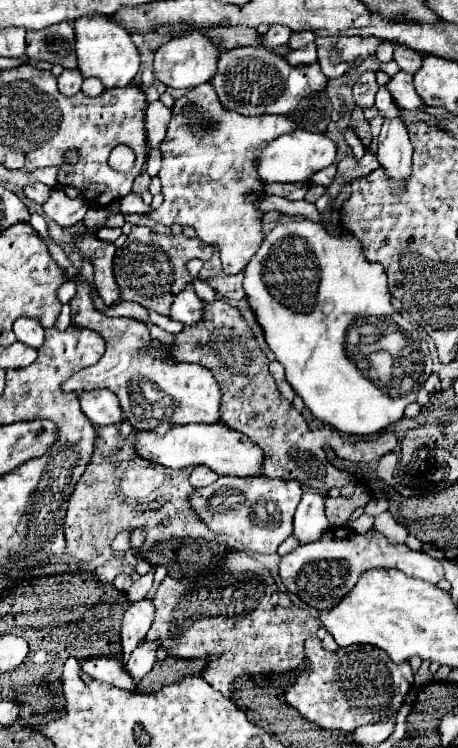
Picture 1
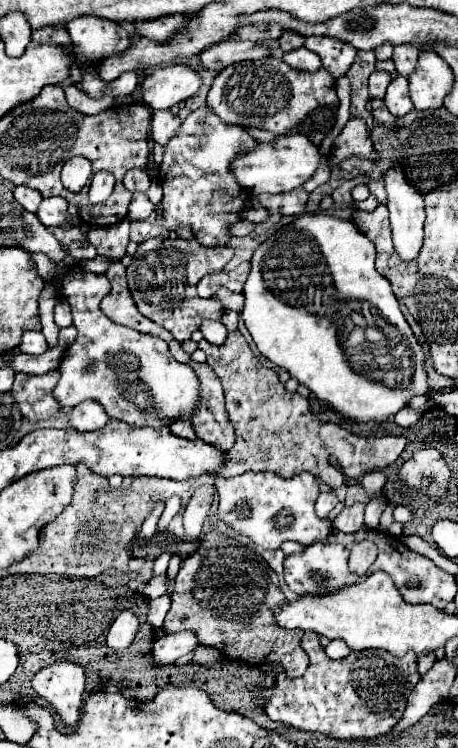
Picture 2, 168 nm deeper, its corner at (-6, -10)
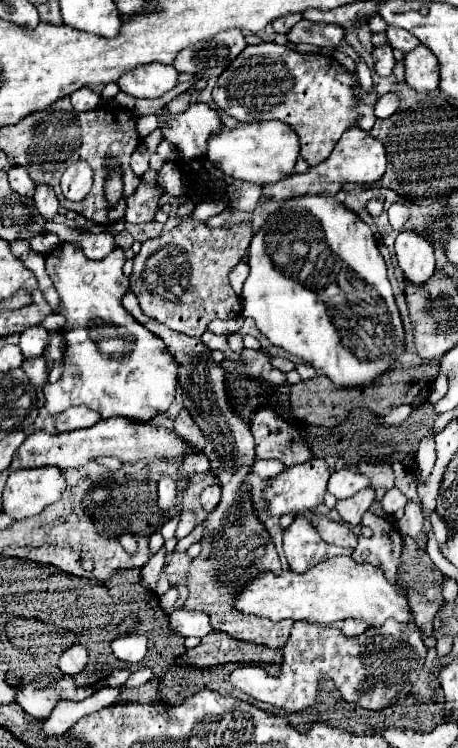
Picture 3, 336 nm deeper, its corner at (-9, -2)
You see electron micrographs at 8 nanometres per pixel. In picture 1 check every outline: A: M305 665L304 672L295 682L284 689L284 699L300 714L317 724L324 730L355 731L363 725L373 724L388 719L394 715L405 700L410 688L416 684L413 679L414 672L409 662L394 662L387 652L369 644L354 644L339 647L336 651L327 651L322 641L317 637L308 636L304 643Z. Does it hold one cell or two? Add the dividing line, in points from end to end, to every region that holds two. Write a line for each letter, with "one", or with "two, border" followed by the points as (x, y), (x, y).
A: one

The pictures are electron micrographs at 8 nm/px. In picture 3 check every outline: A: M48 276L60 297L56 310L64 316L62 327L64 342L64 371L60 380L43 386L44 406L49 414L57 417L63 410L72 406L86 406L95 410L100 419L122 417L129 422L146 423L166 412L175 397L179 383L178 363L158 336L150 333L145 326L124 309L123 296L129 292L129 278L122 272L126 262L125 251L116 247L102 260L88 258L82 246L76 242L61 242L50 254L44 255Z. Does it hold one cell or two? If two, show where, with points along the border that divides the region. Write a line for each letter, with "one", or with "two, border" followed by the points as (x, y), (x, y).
A: one

